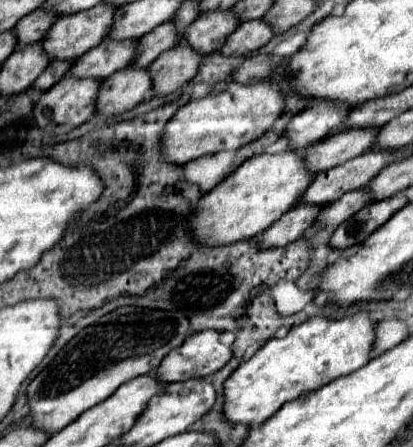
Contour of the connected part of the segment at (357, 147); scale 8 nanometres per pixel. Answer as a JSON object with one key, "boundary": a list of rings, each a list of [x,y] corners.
{"boundary":[[[366,127],[366,129],[348,129],[340,131],[338,135],[330,135],[314,145],[310,145],[304,155],[310,159],[310,167],[314,171],[328,171],[330,167],[342,165],[344,161],[362,155],[362,151],[368,151],[378,137],[378,129]]]}

